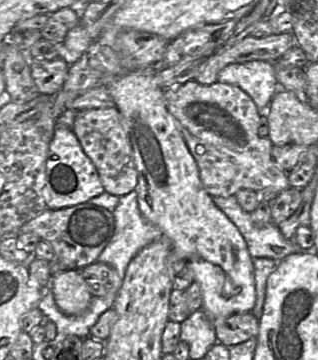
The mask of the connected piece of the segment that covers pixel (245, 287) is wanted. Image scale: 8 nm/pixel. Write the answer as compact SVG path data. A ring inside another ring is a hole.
M155 69L127 72L116 77L106 88L120 113L122 125L133 150L137 171L137 202L143 218L158 227L172 242L180 256L190 266L203 295L202 310L211 322L236 313L252 312L256 303L253 258L236 225L213 202L202 186L199 169L191 155L177 120L168 111L164 90L156 82Z

